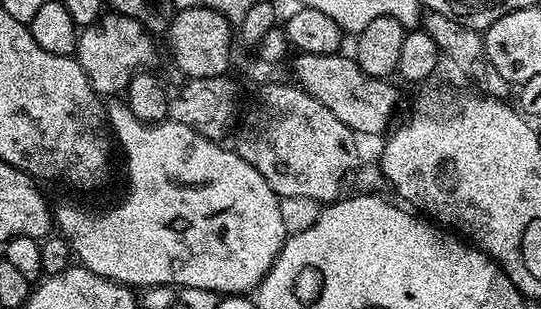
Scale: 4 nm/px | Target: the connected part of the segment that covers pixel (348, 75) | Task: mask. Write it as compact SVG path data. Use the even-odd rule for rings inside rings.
M299 52L294 61L296 85L314 96L324 107L332 111L341 123L344 123L355 134L382 133L391 128L395 120L394 108L398 105L398 89L389 85L389 80L380 77L369 77L362 70L353 56L341 57L341 52L332 54L308 54ZM391 120L391 121L390 121ZM387 128L387 129L386 129ZM386 129L386 130L385 130Z

